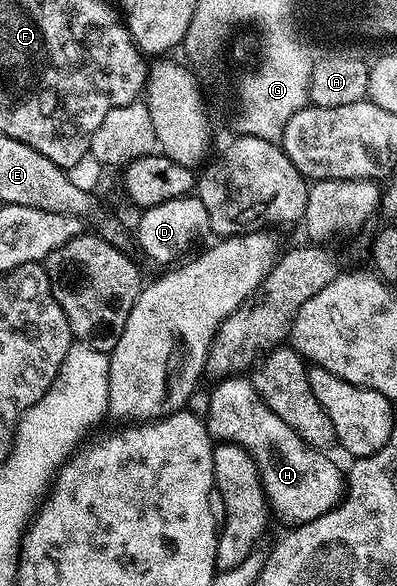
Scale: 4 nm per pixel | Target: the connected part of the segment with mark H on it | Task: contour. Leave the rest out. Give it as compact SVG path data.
M244 375L231 376L218 379L214 384L217 385L212 385L209 394L211 406L203 418L205 429L214 441L237 444L243 450L247 450L247 454L251 454L261 475L261 485L266 498L269 499L272 515L276 519L278 516L285 526L306 524L327 514L341 503L347 491L347 480L343 475L343 468L340 468L322 449L312 448L310 444L303 442L303 438L299 438L299 434L295 434L295 430L291 430L291 426L287 426L287 422L283 422L283 418L279 418L279 414L275 414L275 410L271 410L267 402L263 402L263 398L255 390L252 379Z

